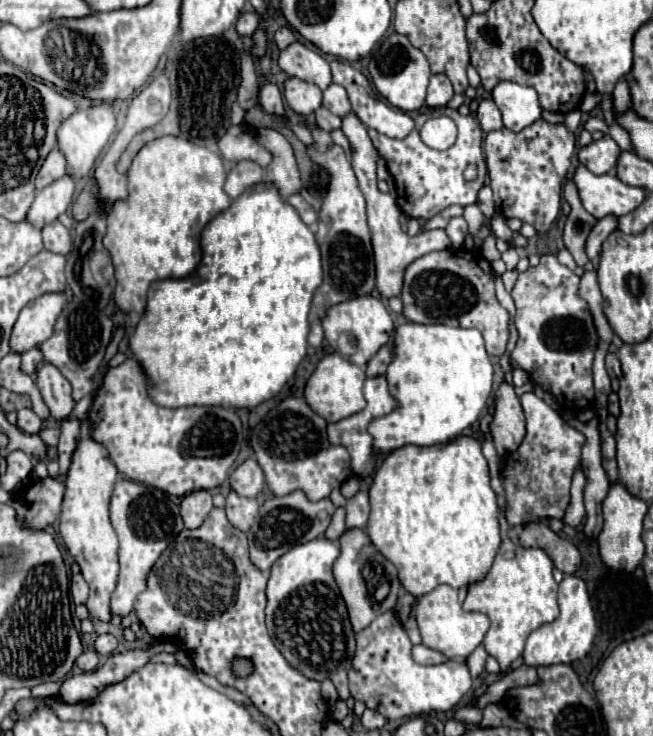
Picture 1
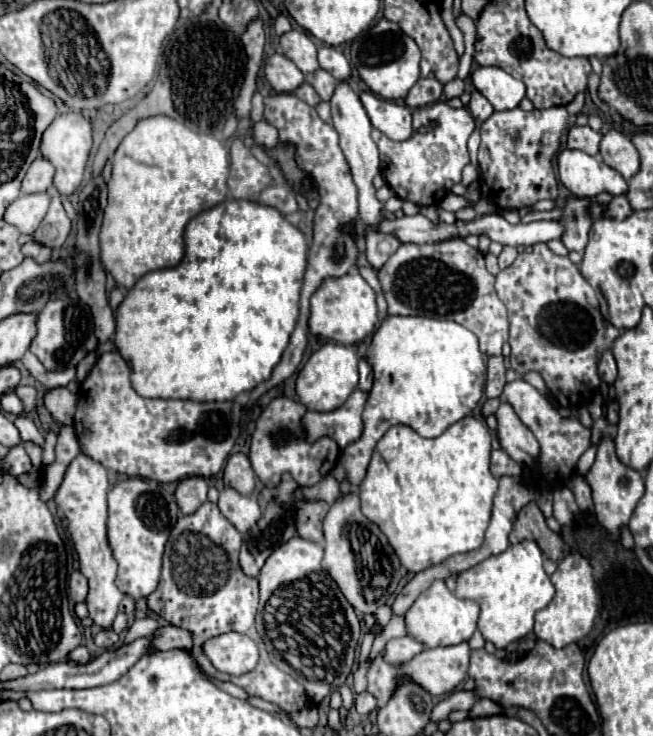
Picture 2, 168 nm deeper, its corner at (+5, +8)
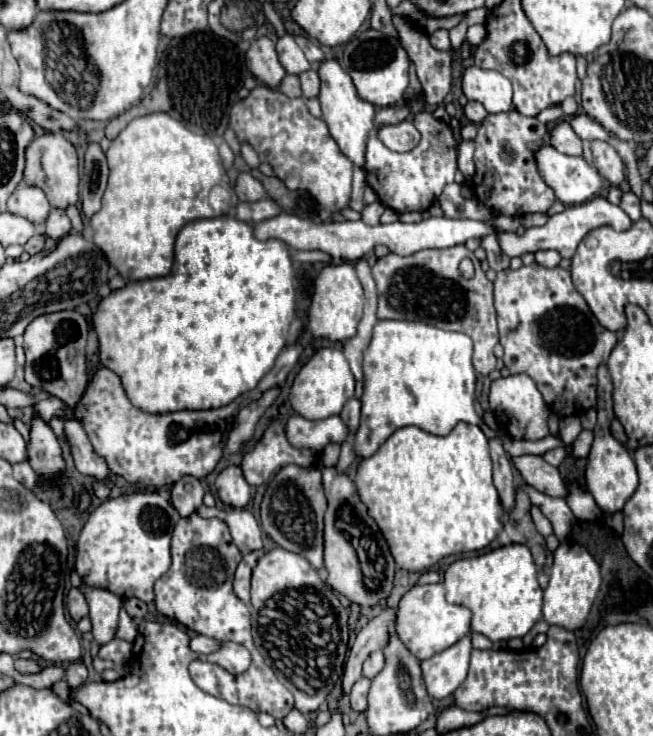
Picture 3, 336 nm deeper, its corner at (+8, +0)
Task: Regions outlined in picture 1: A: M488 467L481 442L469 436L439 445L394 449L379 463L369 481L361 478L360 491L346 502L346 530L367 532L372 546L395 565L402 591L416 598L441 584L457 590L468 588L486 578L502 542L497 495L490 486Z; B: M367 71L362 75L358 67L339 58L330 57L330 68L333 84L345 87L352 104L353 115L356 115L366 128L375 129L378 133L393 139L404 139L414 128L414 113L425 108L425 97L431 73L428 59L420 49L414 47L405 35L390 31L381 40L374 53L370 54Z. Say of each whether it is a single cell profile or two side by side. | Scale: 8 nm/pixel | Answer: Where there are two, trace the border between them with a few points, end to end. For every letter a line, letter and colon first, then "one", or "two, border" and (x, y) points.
A: two, border (369, 481), (367, 483), (369, 515), (365, 530)
B: two, border (367, 74), (374, 88), (389, 103), (394, 107), (412, 113)

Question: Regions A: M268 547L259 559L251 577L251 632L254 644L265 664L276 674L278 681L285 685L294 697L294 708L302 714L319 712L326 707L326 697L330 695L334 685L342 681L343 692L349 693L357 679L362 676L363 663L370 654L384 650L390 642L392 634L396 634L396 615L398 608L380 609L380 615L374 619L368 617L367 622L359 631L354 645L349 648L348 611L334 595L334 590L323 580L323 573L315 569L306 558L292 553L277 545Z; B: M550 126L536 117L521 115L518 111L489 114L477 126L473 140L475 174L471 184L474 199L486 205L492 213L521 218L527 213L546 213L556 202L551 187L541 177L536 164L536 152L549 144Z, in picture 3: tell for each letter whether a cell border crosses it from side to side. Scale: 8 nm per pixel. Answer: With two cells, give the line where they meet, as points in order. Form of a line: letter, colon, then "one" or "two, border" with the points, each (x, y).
A: two, border (349, 648), (344, 664), (341, 679)
B: one

